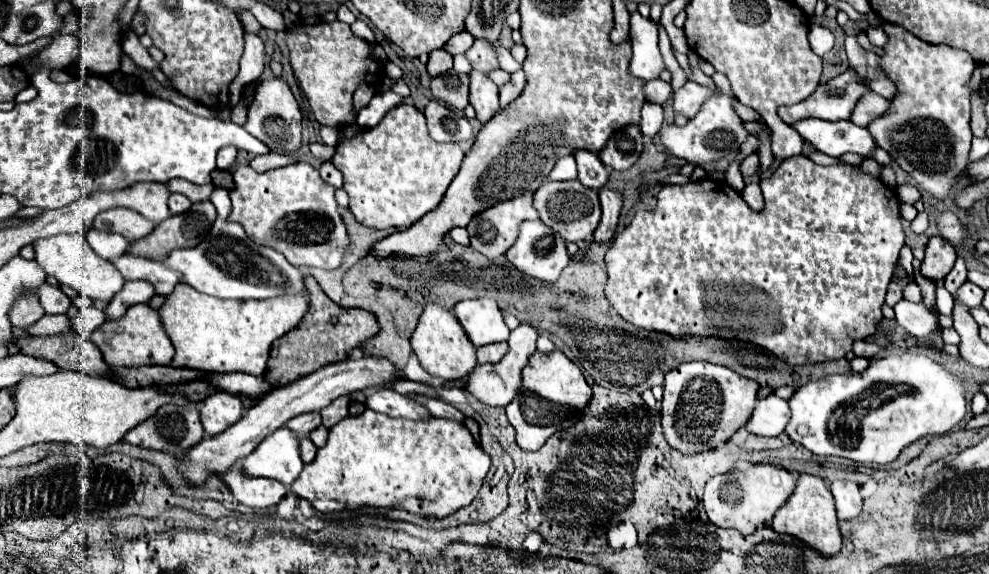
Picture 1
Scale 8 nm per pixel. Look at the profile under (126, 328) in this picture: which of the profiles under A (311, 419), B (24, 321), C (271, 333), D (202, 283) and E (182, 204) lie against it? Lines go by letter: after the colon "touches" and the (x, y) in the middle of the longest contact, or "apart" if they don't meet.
A: apart
B: apart
C: touches (167, 335)
D: apart
E: apart

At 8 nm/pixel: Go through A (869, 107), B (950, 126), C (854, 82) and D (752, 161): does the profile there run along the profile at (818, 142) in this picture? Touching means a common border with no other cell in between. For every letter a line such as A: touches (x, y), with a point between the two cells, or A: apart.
A: touches (858, 125)
B: touches (871, 135)
C: touches (820, 118)
D: apart

